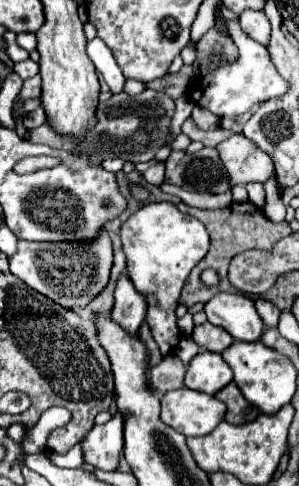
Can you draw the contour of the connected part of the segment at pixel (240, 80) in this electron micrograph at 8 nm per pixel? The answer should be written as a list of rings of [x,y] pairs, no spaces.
[[[237,20],[227,22],[229,34],[235,42],[235,46],[239,48],[239,58],[235,64],[225,64],[219,66],[217,70],[213,70],[211,74],[203,76],[201,80],[195,80],[193,88],[191,88],[191,98],[197,100],[197,104],[201,108],[211,110],[215,116],[237,116],[247,112],[253,104],[261,104],[269,98],[273,98],[275,94],[283,92],[283,88],[279,84],[283,84],[277,78],[277,72],[273,68],[273,62],[269,60],[269,52],[265,46],[261,46],[259,42],[255,42],[251,36],[247,36],[241,26],[237,24]]]

